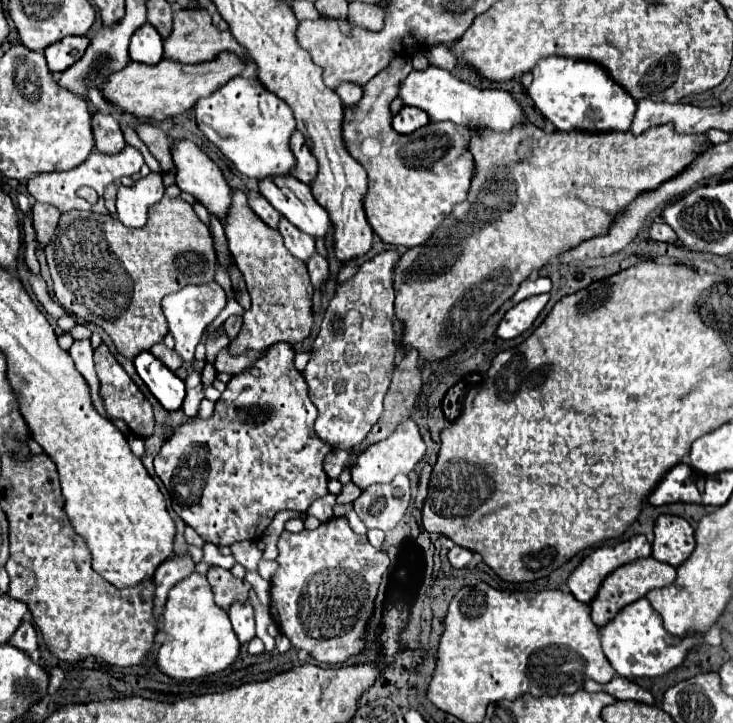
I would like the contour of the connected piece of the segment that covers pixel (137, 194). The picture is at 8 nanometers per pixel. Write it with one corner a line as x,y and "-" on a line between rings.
149,173
137,183
125,187
119,185
117,191
117,217
127,227
143,227
149,217
149,209
163,199
161,175

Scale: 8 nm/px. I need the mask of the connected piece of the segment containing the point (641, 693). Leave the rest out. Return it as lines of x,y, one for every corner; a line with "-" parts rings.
613,677
609,683
597,683
593,679
587,679
583,685
585,691
595,693
595,691
607,691
617,699
633,699
633,701
641,701
641,703
655,703
651,691
639,687
637,683
625,679
625,677

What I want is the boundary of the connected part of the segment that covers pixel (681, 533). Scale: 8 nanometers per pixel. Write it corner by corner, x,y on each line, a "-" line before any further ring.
659,515
655,523
653,557
657,561
679,567
695,549
693,527
675,515

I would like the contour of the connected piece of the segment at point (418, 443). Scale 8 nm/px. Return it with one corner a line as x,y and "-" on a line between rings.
407,419
389,437
367,447
359,455
355,467
351,469
351,481
355,485
359,485
361,489
365,489
373,483
389,483
399,473
411,473
415,469
415,465
425,457
425,451
427,451
427,447
425,447
425,441
419,433
419,427
411,419

